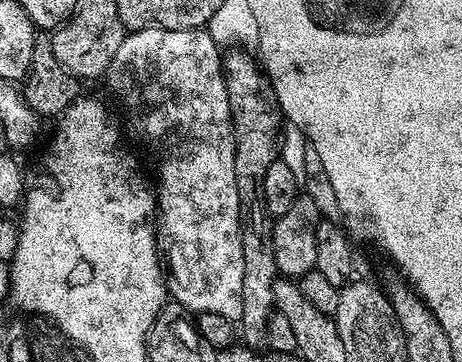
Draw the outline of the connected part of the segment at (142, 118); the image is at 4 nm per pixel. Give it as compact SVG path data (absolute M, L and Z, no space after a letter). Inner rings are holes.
M137 28L125 35L122 46L118 46L118 54L105 70L102 83L108 92L128 111L128 120L132 128L156 151L156 176L160 185L155 185L156 210L154 213L154 235L157 249L162 253L166 265L166 287L171 299L192 314L209 312L220 314L222 318L233 322L239 321L242 314L242 213L238 198L238 182L234 174L234 154L236 153L236 136L232 133L232 107L228 101L228 91L224 81L224 62L222 48L216 44L208 30L204 28L187 28L186 30L170 30L169 28Z

